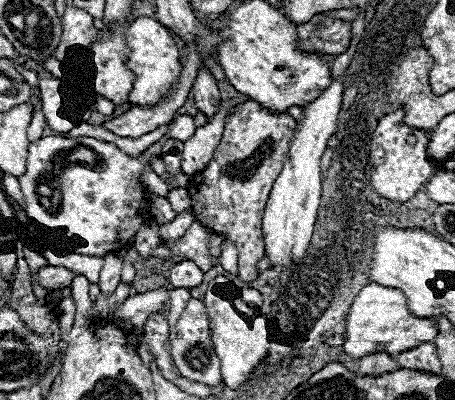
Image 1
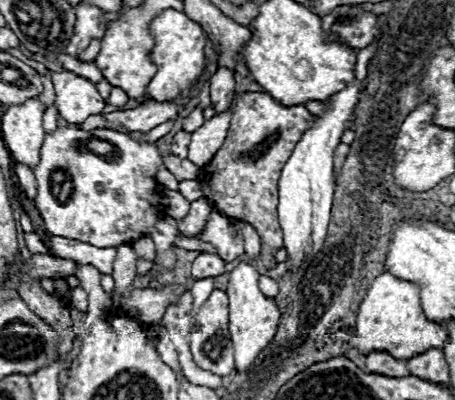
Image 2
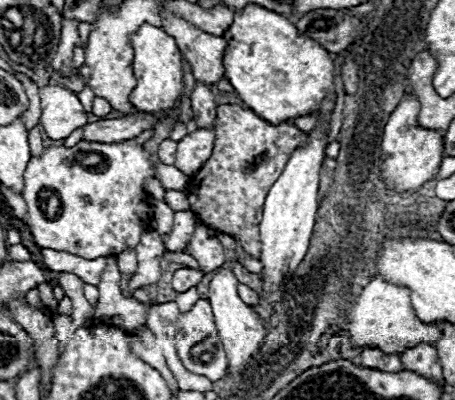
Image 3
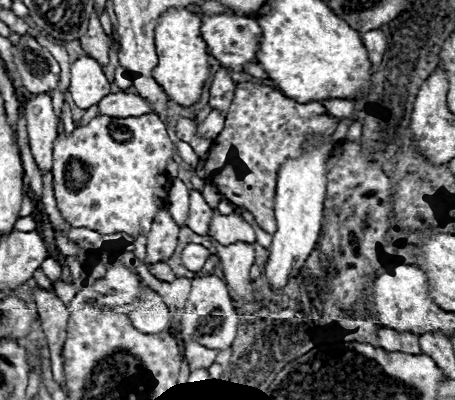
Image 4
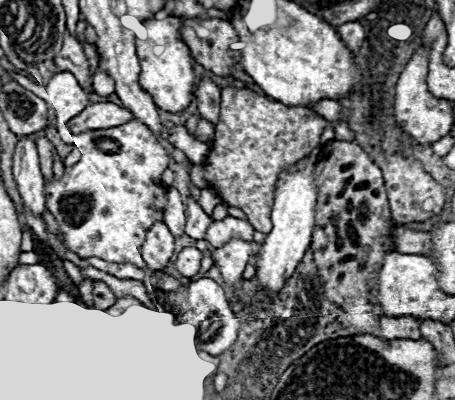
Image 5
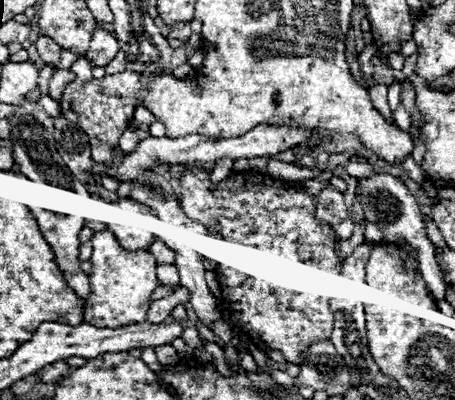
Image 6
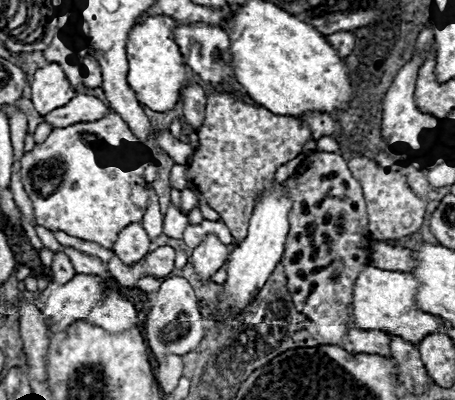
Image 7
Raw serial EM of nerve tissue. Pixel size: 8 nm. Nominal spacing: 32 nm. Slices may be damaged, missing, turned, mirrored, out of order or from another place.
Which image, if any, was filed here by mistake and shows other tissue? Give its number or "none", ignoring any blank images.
6

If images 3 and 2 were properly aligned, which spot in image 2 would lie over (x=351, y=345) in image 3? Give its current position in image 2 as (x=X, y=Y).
(x=359, y=344)

